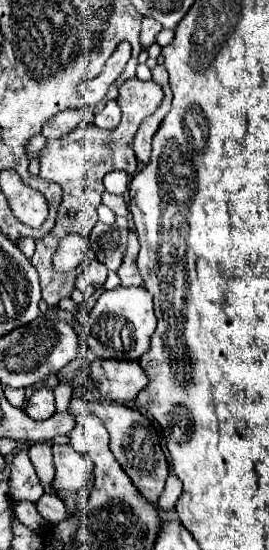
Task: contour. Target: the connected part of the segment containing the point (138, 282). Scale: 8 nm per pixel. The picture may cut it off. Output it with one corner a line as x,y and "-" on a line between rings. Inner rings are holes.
130,233
130,239
128,239
128,251
124,255
124,263
122,267
118,269
118,275
122,279
122,285
132,285
132,287
142,287
144,281
142,281
142,275
136,267
136,257
138,257
138,249
140,249
140,243
136,239
134,233

